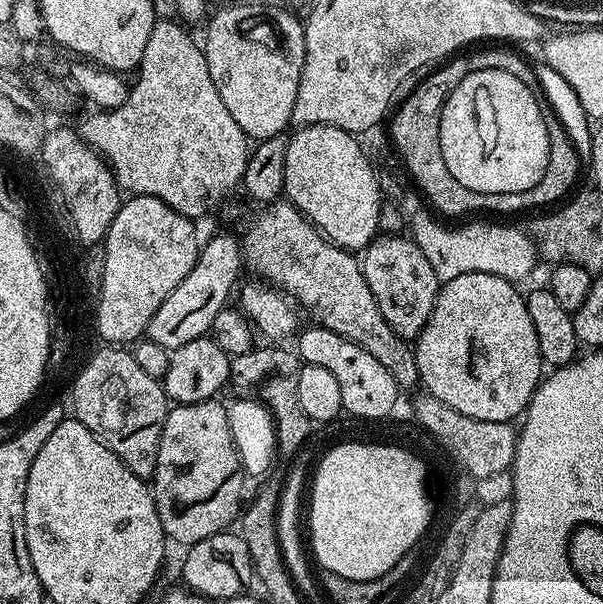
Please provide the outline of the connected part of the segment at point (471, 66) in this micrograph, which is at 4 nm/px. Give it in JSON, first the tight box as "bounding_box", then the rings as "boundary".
{"bounding_box":[389,50,581,216],"boundary":[[[479,50],[472,58],[459,57],[463,56],[455,56],[436,65],[427,77],[421,79],[413,88],[413,92],[409,92],[408,98],[400,101],[394,107],[389,118],[391,142],[395,145],[396,152],[403,157],[403,162],[407,165],[412,180],[419,185],[420,192],[431,201],[432,208],[430,207],[430,209],[432,211],[440,210],[443,214],[471,214],[467,216],[478,215],[475,214],[478,210],[488,210],[491,213],[488,215],[503,216],[499,214],[515,214],[518,210],[531,210],[534,206],[547,206],[550,202],[557,201],[558,198],[566,199],[576,189],[574,186],[575,181],[579,178],[581,161],[574,148],[573,140],[569,138],[569,132],[562,126],[561,120],[557,118],[557,113],[550,107],[549,100],[544,97],[539,98],[539,107],[541,108],[541,120],[545,120],[545,128],[549,132],[549,164],[545,168],[545,176],[541,176],[541,180],[536,186],[525,192],[496,196],[473,192],[469,188],[465,188],[465,184],[457,184],[457,180],[453,180],[453,172],[449,172],[449,168],[445,168],[445,156],[441,156],[441,132],[439,131],[441,112],[445,108],[445,100],[449,100],[453,88],[457,88],[457,84],[461,84],[461,80],[465,80],[465,76],[469,76],[473,72],[496,68],[509,71],[526,86],[538,87],[537,76],[532,67],[528,64],[526,66],[517,55],[510,54],[507,50]]]}

